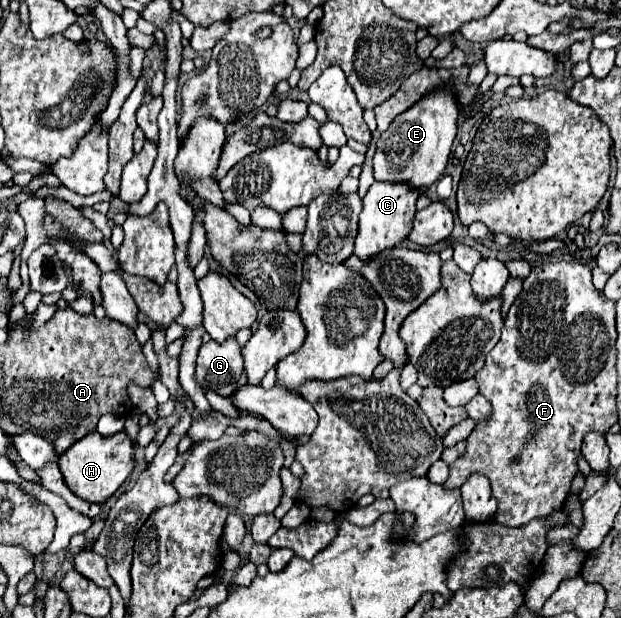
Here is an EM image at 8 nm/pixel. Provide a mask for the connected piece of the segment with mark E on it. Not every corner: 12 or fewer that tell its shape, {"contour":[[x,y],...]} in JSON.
{"contour":[[438,90],[382,132],[378,182],[430,188],[458,128],[456,94]]}

